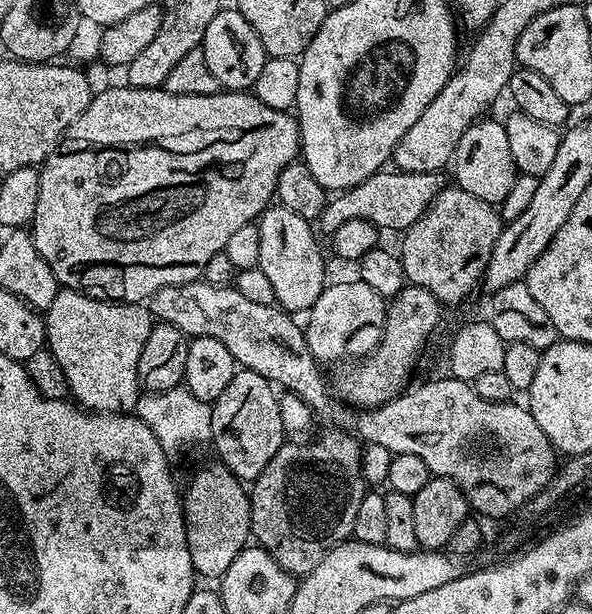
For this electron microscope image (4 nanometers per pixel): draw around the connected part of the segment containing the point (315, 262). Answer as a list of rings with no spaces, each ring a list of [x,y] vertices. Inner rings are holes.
[[[275,203],[259,214],[257,224],[261,235],[261,255],[257,267],[269,278],[276,302],[288,311],[310,310],[328,280],[323,253],[319,250],[320,238],[312,222],[297,215],[297,211],[289,211],[289,207]]]

